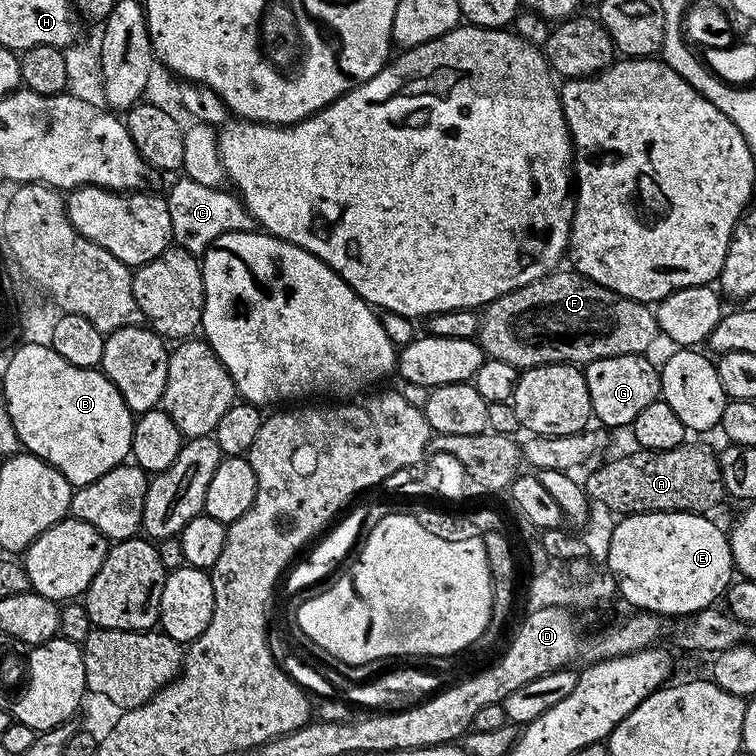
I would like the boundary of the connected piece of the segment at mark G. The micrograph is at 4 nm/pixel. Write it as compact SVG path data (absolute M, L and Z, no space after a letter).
M644 354L598 358L583 369L586 386L590 390L592 415L605 429L627 429L645 406L661 399L660 370L655 363L652 365L648 358Z

